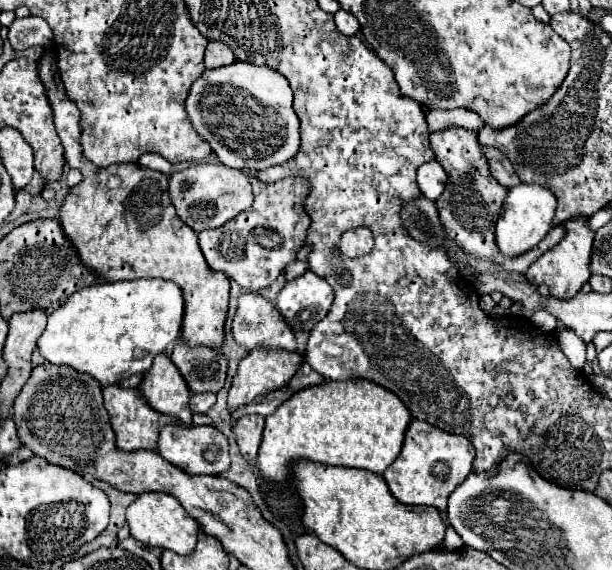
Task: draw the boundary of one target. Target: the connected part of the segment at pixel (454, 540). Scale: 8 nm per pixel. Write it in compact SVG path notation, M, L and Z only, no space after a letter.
M447 523L447 529L445 529L445 547L447 547L447 551L463 547L463 541L457 537L457 533L451 529L449 523Z

